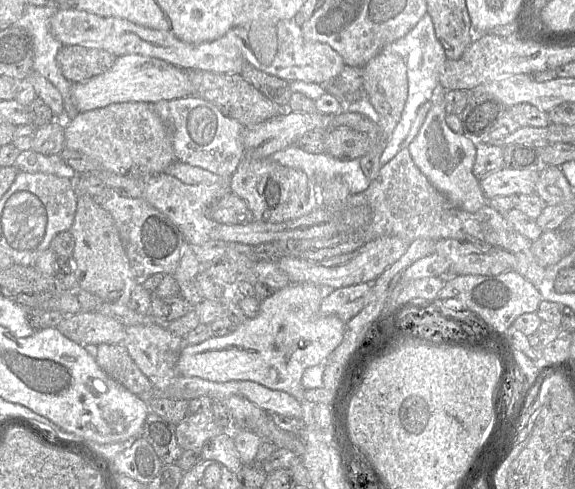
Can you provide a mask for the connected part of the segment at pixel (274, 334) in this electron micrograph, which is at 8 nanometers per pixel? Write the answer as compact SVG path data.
M312 283L291 284L284 289L278 290L271 297L262 300L259 314L255 318L248 319L243 324L236 325L237 327L232 333L222 337L211 337L197 345L184 345L176 364L177 373L184 377L198 377L213 382L252 381L273 390L286 392L295 397L301 403L303 410L302 419L306 426L318 427L313 416L313 404L309 403L304 397L305 388L302 384L302 376L306 369L325 363L328 356L341 344L343 340L346 323L337 316L323 316L320 313L321 301L333 290L335 289L325 289Z

